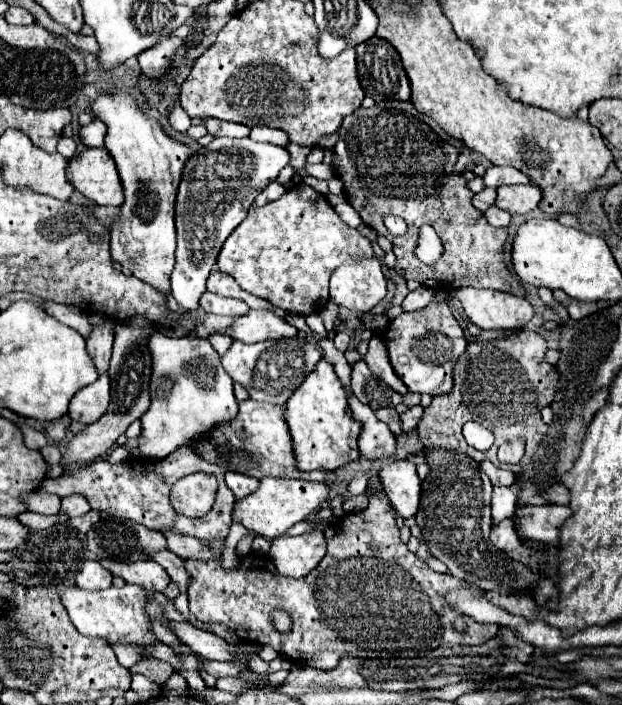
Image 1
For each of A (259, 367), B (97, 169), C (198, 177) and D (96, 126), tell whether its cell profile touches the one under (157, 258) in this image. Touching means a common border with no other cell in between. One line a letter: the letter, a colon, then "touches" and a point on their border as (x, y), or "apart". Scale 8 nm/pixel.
A: apart
B: touches (117, 172)
C: touches (174, 222)
D: touches (105, 126)

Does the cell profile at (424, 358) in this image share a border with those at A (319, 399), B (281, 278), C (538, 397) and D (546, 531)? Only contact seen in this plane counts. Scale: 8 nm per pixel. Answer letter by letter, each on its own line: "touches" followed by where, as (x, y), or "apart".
A: apart
B: apart
C: touches (452, 373)
D: apart

